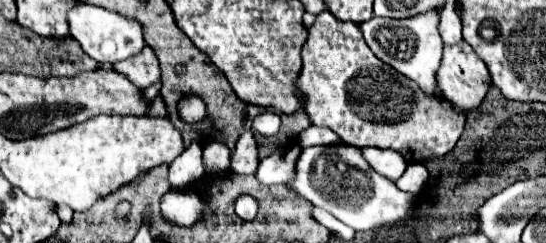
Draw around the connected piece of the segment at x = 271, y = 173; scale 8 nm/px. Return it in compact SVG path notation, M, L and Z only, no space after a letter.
M294 143L294 145L290 145L290 149L278 149L278 153L262 159L258 165L258 171L256 171L258 181L262 181L264 185L292 181L294 179L294 165L298 161L300 151L302 151L300 145Z

